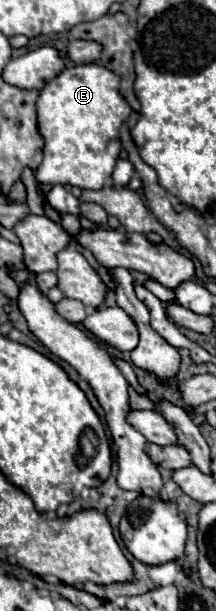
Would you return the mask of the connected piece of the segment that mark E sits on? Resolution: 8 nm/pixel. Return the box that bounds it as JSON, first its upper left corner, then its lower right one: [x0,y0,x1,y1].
[35,64,131,190]

